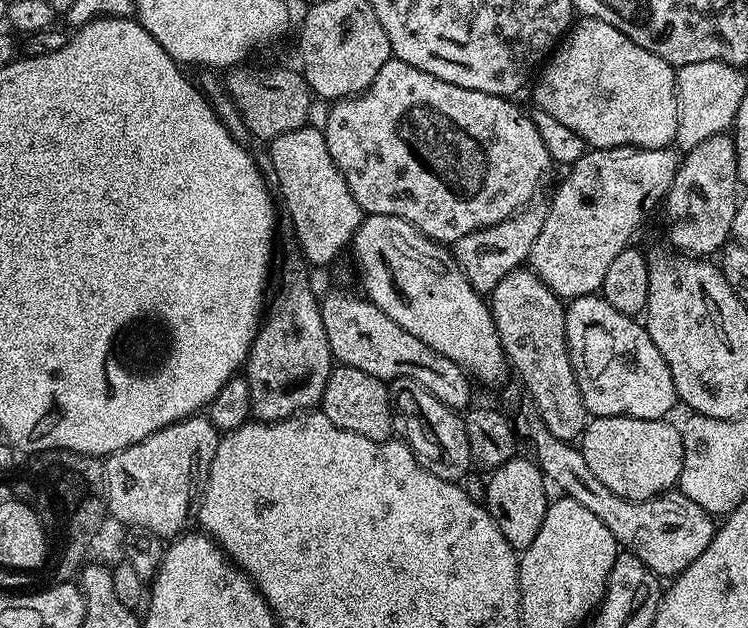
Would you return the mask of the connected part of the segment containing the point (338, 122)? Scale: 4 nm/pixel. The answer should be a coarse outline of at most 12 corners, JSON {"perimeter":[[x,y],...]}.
{"perimeter":[[398,59],[335,101],[326,150],[369,216],[437,244],[548,172],[512,98]]}

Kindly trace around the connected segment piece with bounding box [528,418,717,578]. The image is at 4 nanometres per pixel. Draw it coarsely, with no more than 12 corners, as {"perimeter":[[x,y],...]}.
{"perimeter":[[539,418],[541,472],[651,572],[675,578],[710,546],[714,516],[669,490],[627,500]]}

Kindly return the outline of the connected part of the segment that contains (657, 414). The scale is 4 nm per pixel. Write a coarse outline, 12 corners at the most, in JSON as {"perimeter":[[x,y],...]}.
{"perimeter":[[600,294],[567,301],[589,417],[663,420],[678,404],[662,350]]}

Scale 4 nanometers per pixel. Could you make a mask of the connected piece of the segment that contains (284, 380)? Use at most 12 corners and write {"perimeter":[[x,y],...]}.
{"perimeter":[[285,254],[248,351],[252,416],[315,409],[334,367],[318,292]]}

